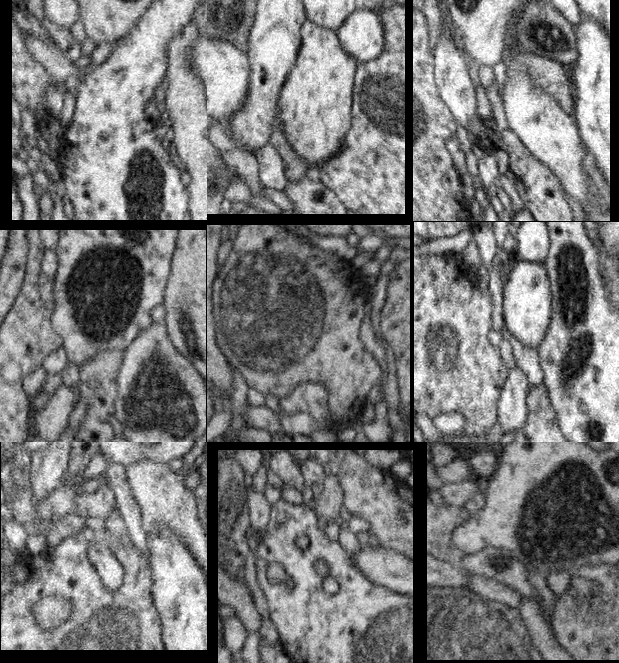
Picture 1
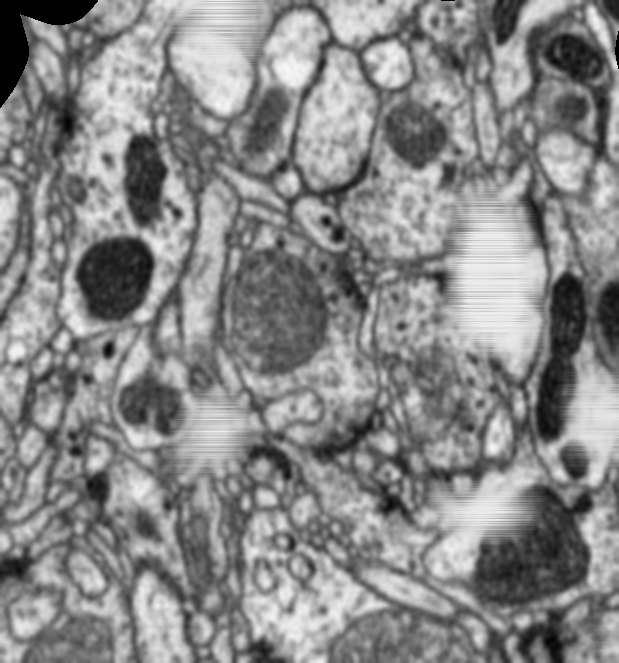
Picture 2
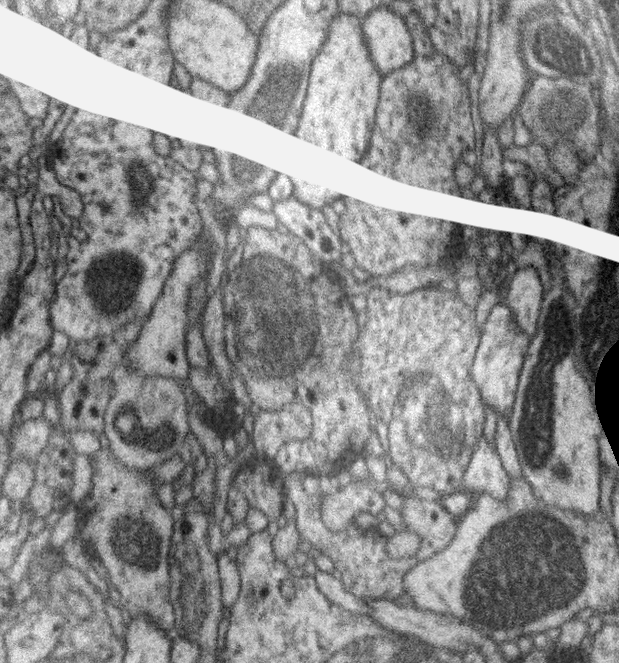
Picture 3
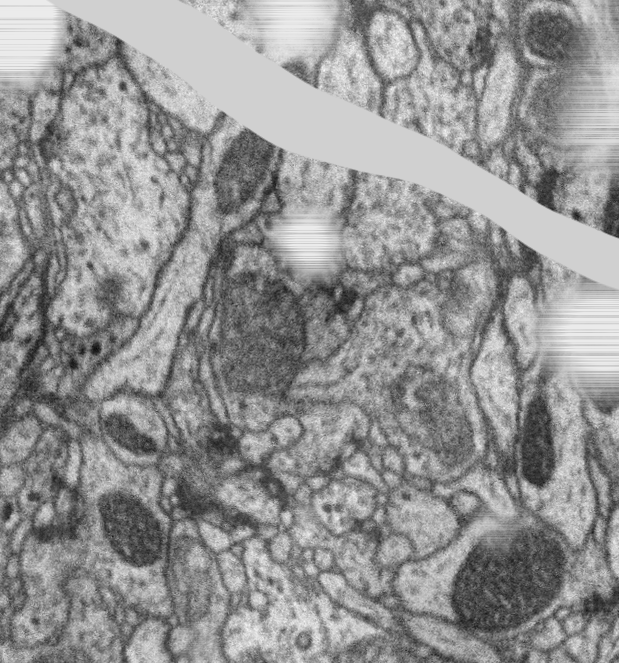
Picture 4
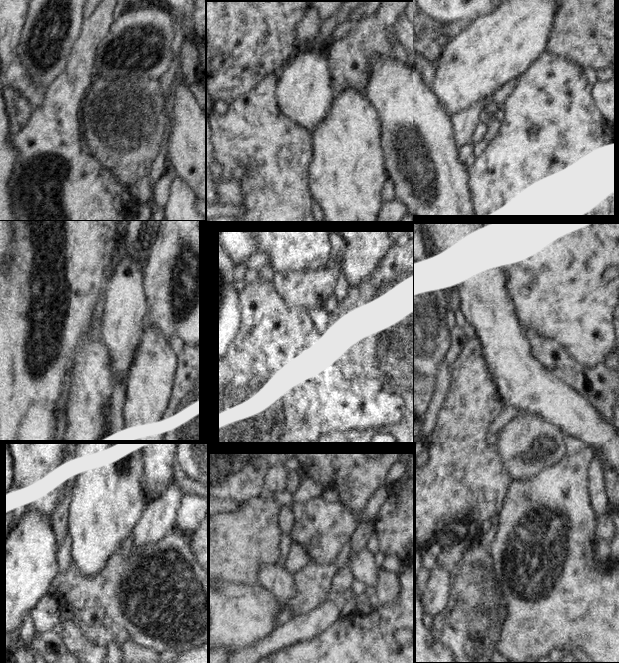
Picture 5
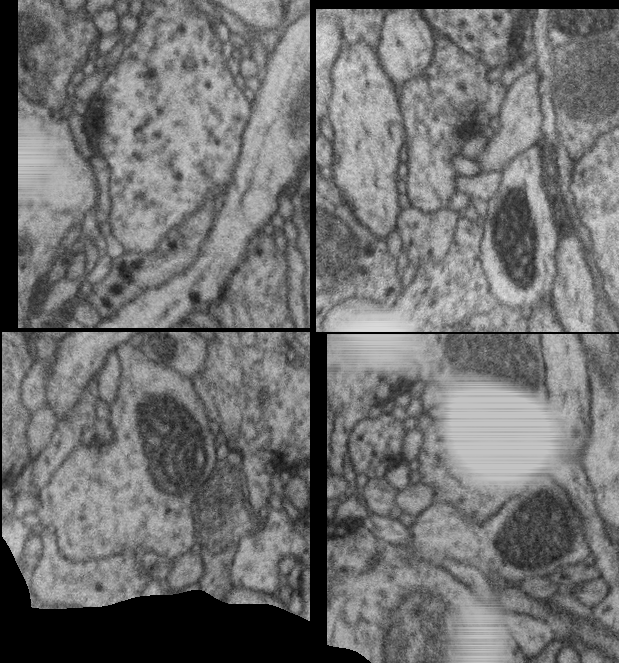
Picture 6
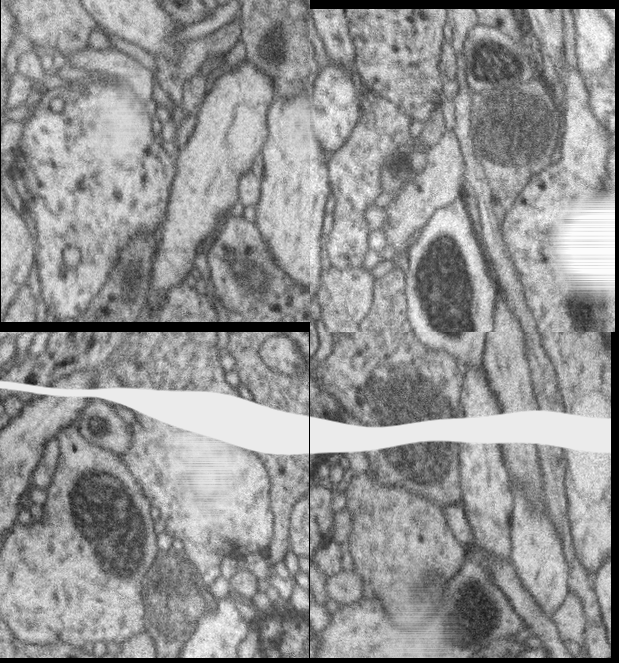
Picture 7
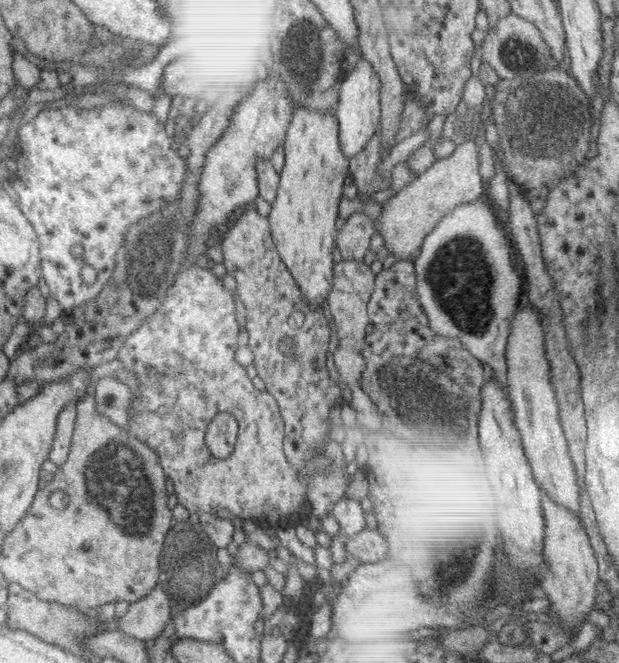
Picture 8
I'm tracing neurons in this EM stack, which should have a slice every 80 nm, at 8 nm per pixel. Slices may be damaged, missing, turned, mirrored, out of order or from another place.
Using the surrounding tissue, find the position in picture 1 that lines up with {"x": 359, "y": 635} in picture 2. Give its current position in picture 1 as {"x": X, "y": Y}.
{"x": 382, "y": 631}

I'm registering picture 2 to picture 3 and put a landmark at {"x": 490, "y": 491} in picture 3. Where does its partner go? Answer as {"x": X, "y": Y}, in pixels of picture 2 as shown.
{"x": 500, "y": 474}

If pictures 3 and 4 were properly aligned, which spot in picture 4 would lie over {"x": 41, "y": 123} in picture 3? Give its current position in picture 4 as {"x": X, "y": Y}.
{"x": 37, "y": 107}

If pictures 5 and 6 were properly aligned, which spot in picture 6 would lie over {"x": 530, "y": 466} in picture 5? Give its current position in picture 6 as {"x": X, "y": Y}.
{"x": 182, "y": 371}

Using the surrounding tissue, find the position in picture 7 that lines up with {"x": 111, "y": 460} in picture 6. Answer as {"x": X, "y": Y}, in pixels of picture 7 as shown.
{"x": 54, "y": 546}

